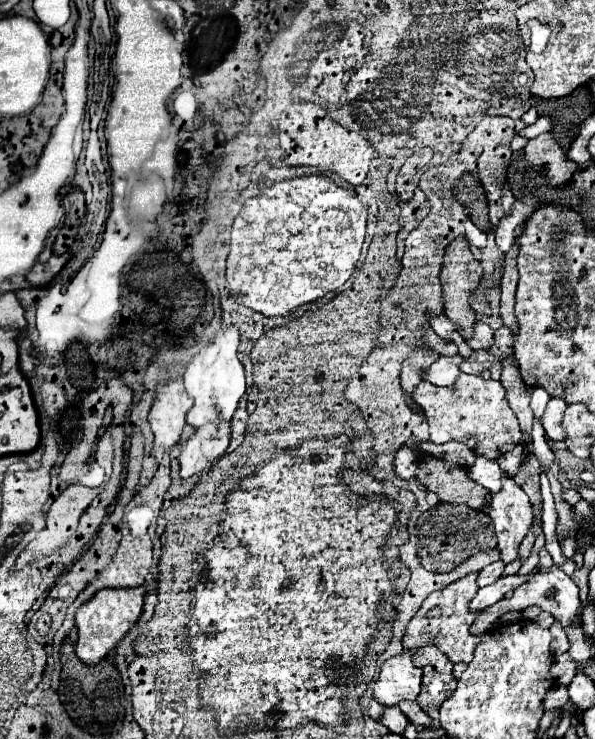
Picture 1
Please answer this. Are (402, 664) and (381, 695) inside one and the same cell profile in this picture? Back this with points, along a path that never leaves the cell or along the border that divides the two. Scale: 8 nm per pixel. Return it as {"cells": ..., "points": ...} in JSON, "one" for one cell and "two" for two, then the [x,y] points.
{"cells":"one","points":[[396,685]]}

